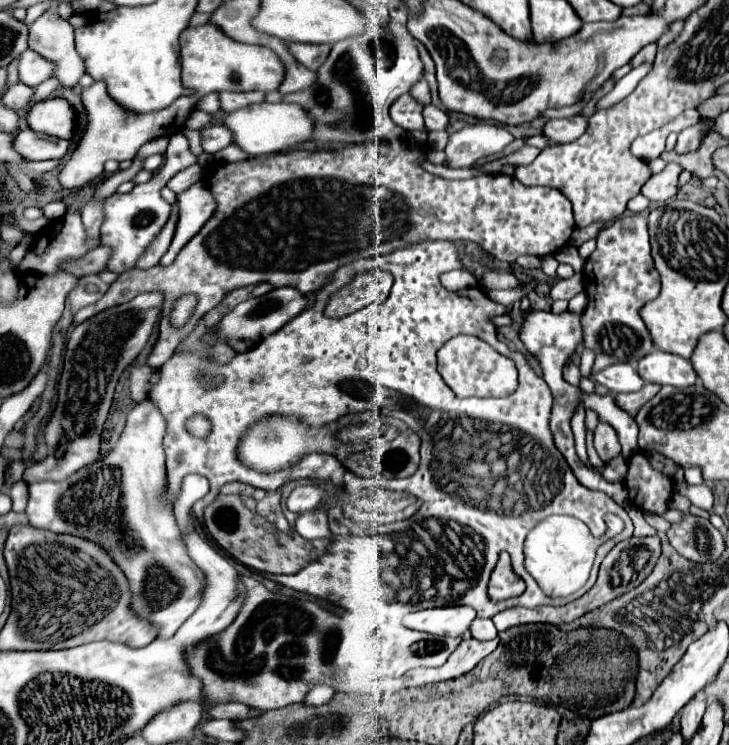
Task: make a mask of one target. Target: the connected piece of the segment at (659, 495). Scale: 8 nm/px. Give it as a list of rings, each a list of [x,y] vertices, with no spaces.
[[[635,452],[629,458],[629,472],[625,476],[631,502],[645,512],[665,514],[673,496],[673,480],[655,470],[643,452]]]

